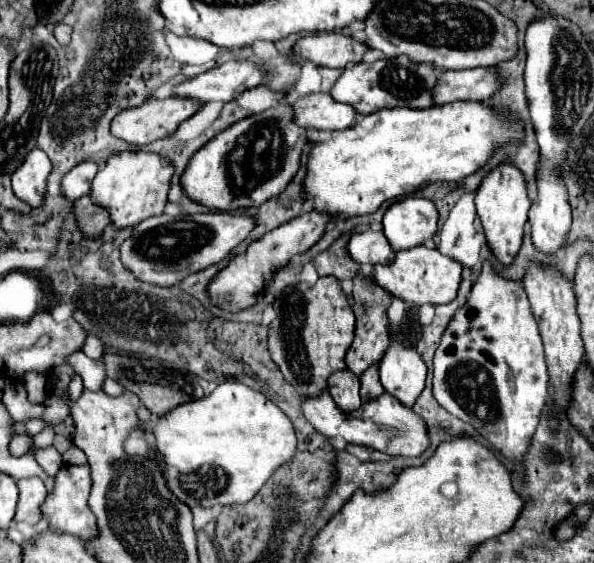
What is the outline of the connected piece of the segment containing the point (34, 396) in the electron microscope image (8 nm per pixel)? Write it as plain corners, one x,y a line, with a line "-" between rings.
28,373
26,377
24,377
24,387
26,387
26,391
28,391
28,401
30,403
42,403
42,399
44,399
44,393
46,393
46,383
48,383
48,379
46,379
46,375
38,375
38,373

